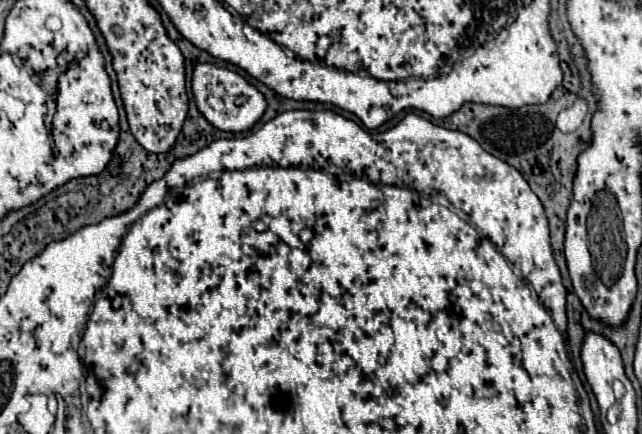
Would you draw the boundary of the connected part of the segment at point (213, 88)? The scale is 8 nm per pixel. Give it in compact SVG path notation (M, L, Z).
M198 64L192 92L196 96L196 106L204 114L204 118L224 132L244 132L250 130L266 110L266 98L260 90L256 90L244 76L234 70L214 66L214 64Z

